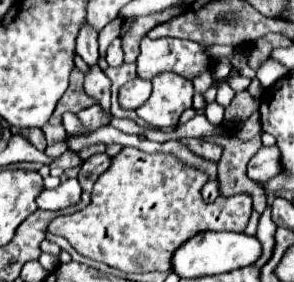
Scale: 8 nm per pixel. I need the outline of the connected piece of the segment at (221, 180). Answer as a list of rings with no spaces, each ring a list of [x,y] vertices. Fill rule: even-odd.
[[[229,132],[221,138],[207,138],[207,140],[223,146],[223,154],[217,162],[219,196],[235,196],[241,192],[249,192],[253,196],[253,210],[261,214],[265,210],[265,192],[257,182],[249,180],[245,174],[247,162],[261,148],[261,138],[255,136],[253,140],[241,142],[239,138],[233,136],[233,132]]]

